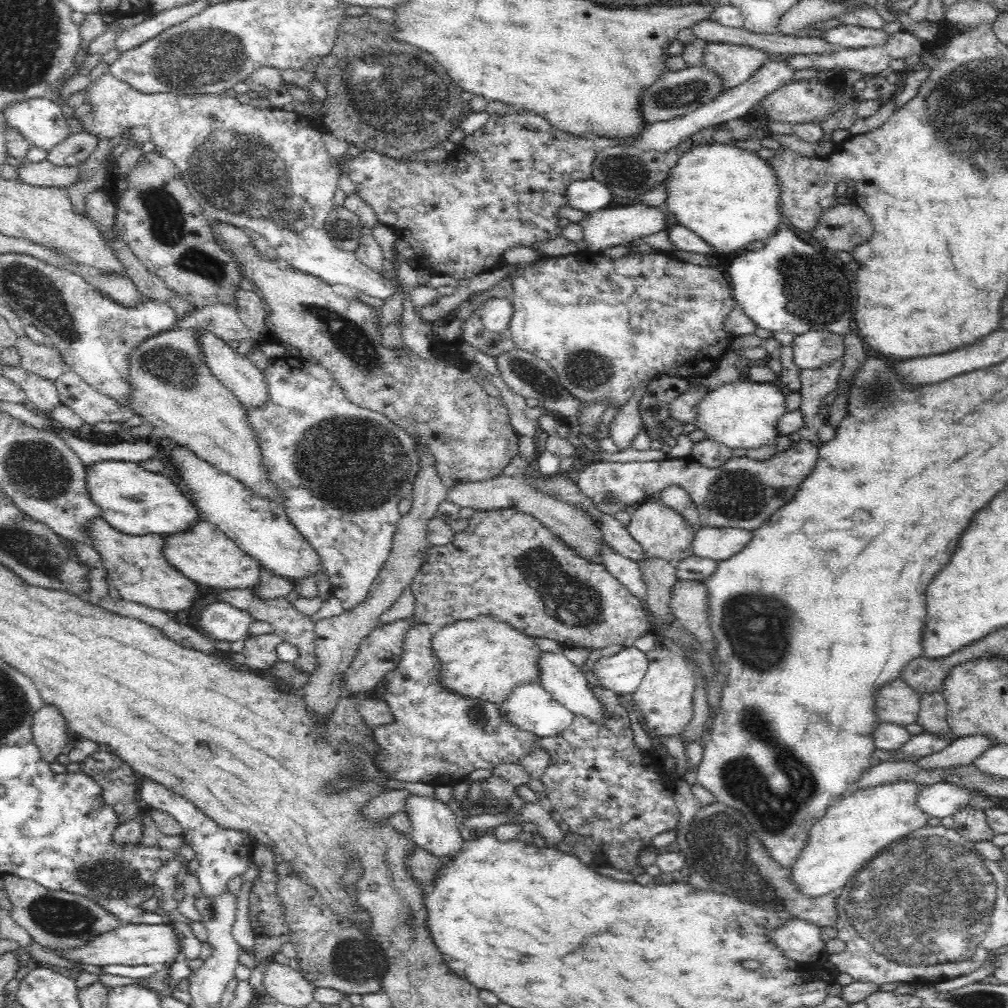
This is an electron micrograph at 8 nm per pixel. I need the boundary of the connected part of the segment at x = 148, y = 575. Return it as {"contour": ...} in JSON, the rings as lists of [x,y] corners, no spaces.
{"contour":[[[98,516],[82,524],[83,539],[92,546],[112,578],[121,599],[137,602],[151,609],[180,612],[188,610],[197,596],[197,584],[178,572],[162,555],[163,536],[123,534]]]}

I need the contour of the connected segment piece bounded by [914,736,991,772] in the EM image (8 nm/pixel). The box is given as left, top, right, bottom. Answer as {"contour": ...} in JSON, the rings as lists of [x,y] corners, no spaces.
{"contour":[[[982,736],[958,737],[950,746],[939,752],[920,758],[916,764],[925,772],[938,769],[950,769],[971,764],[976,758],[991,748],[991,741]]]}

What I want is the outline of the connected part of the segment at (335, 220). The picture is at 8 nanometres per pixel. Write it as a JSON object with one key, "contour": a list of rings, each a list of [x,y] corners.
{"contour":[[[338,205],[329,212],[324,228],[336,248],[355,252],[360,244],[364,225],[355,213]]]}

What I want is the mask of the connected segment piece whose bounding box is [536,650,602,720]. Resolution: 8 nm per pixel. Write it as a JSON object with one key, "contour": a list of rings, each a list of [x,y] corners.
{"contour":[[[540,650],[536,658],[538,669],[538,682],[542,685],[562,706],[566,707],[575,716],[588,716],[590,720],[599,720],[602,716],[600,701],[588,687],[592,680],[583,669],[575,666],[562,652],[544,652]]]}

